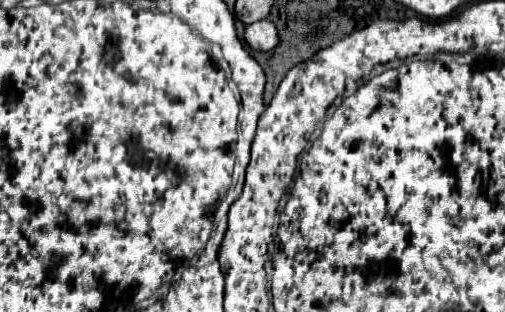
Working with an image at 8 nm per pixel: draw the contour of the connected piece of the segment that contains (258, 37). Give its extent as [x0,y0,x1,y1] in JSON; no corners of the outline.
[245,20,277,50]

